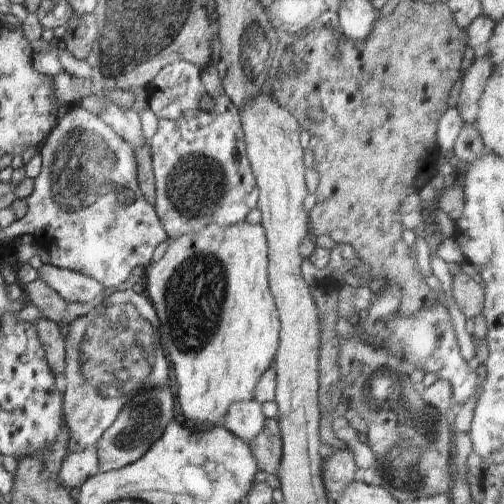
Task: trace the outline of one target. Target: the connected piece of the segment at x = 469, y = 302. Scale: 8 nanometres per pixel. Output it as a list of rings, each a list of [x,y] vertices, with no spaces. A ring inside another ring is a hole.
[[[464,272],[454,275],[452,288],[454,302],[467,319],[481,313],[485,301],[484,288],[473,278]]]

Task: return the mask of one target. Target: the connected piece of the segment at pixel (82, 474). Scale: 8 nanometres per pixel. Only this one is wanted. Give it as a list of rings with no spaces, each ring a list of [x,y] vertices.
[[[86,447],[66,454],[58,472],[58,481],[66,490],[70,490],[81,487],[88,477],[94,476],[98,472],[97,450]]]

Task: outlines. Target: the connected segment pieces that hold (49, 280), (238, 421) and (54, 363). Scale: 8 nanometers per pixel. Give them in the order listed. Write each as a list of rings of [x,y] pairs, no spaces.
[[[50,263],[38,270],[39,278],[51,286],[67,303],[88,302],[104,293],[103,286],[82,273],[55,267]]]
[[[256,400],[232,403],[225,414],[225,427],[249,443],[262,430],[266,418]]]
[[[40,317],[33,325],[45,350],[51,370],[55,374],[64,373],[65,339],[60,334],[60,327],[57,323],[45,319],[44,317]]]

